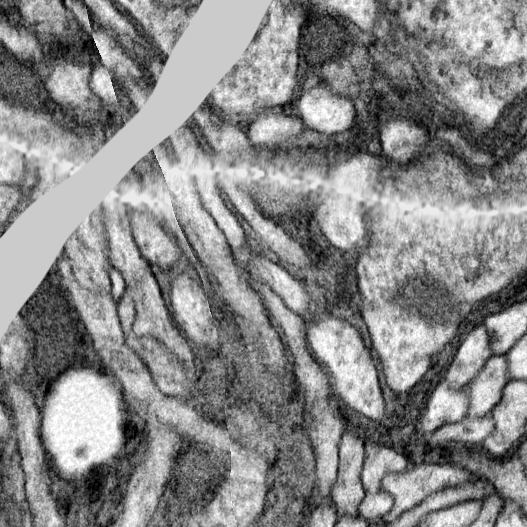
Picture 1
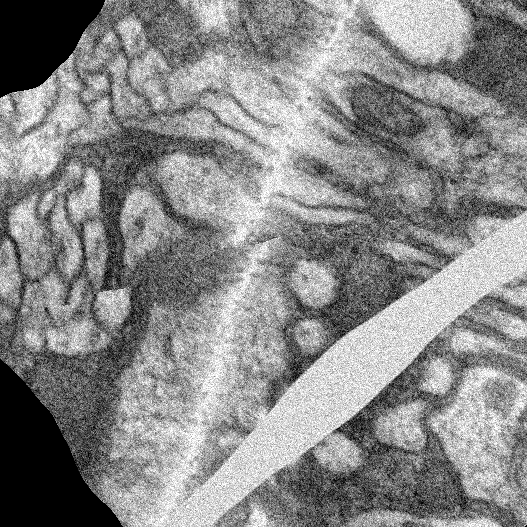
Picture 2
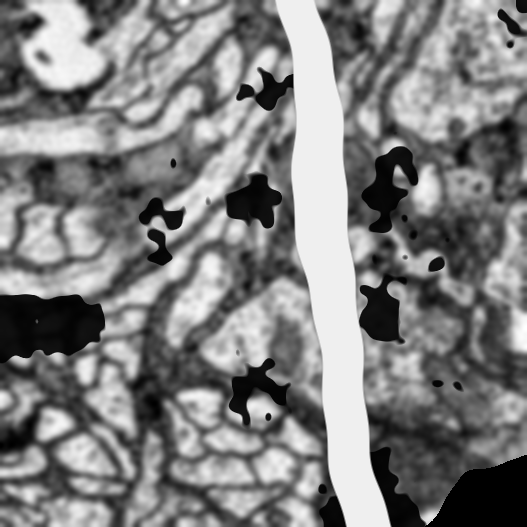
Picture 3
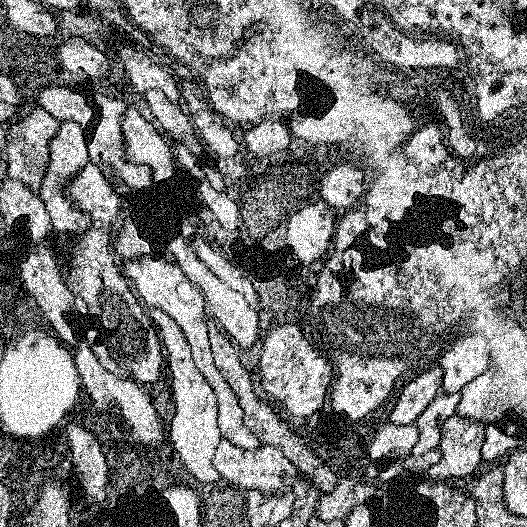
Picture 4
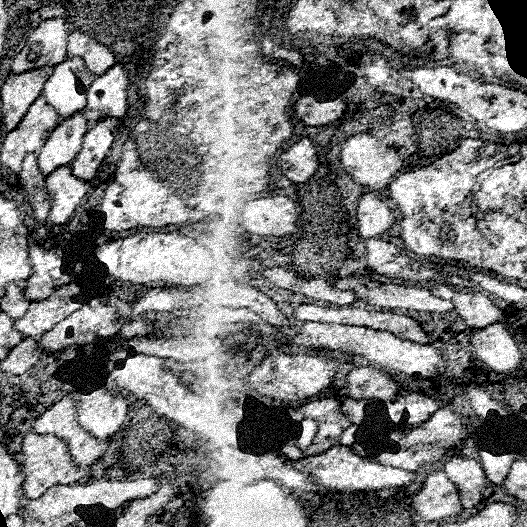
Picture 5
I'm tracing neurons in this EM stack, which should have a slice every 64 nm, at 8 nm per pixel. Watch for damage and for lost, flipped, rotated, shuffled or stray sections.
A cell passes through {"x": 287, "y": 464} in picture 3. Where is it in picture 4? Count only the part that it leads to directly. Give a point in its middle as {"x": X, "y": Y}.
{"x": 491, "y": 397}

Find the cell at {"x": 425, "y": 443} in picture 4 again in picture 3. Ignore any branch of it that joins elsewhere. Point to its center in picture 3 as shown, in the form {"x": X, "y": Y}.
{"x": 227, "y": 439}

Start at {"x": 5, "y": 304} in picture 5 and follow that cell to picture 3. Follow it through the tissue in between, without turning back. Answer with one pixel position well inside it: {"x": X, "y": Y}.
{"x": 85, "y": 369}

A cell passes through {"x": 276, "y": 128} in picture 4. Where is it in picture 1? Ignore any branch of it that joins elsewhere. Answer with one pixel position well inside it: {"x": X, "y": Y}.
{"x": 270, "y": 128}

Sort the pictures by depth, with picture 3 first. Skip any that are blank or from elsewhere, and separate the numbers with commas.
3, 1, 5, 2, 4

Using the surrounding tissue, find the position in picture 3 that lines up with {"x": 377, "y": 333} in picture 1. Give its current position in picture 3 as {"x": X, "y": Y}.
{"x": 238, "y": 310}

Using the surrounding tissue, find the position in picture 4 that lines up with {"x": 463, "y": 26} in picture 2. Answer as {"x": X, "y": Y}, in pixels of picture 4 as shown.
{"x": 10, "y": 355}

